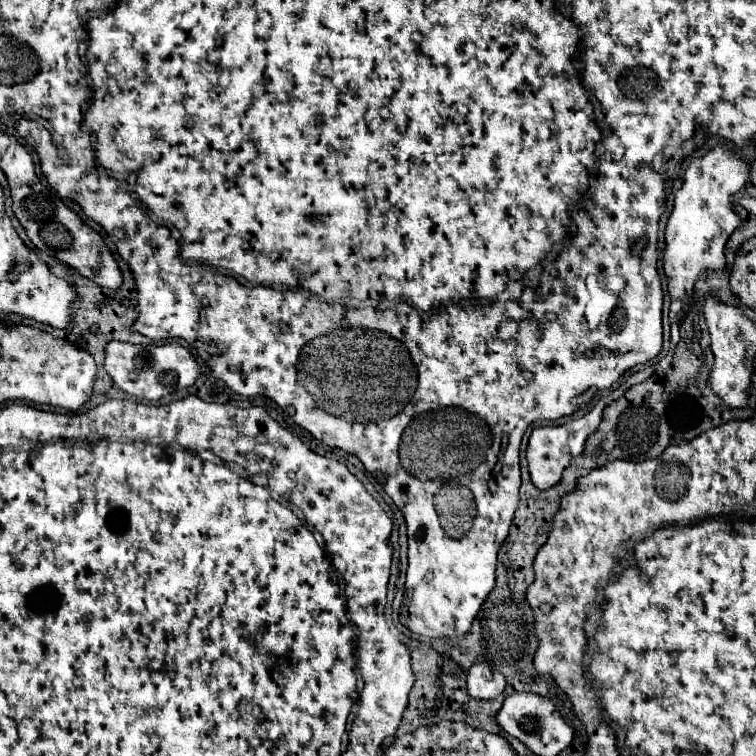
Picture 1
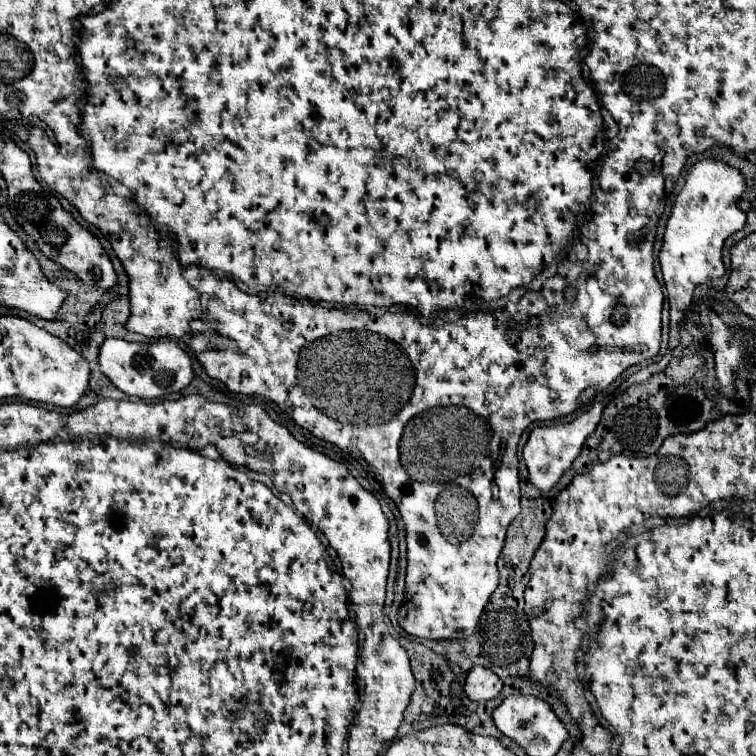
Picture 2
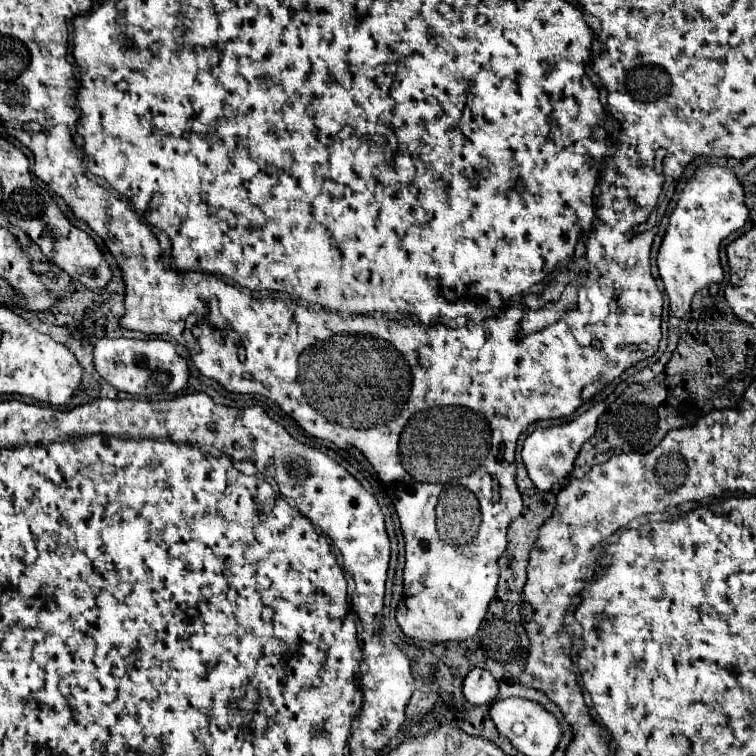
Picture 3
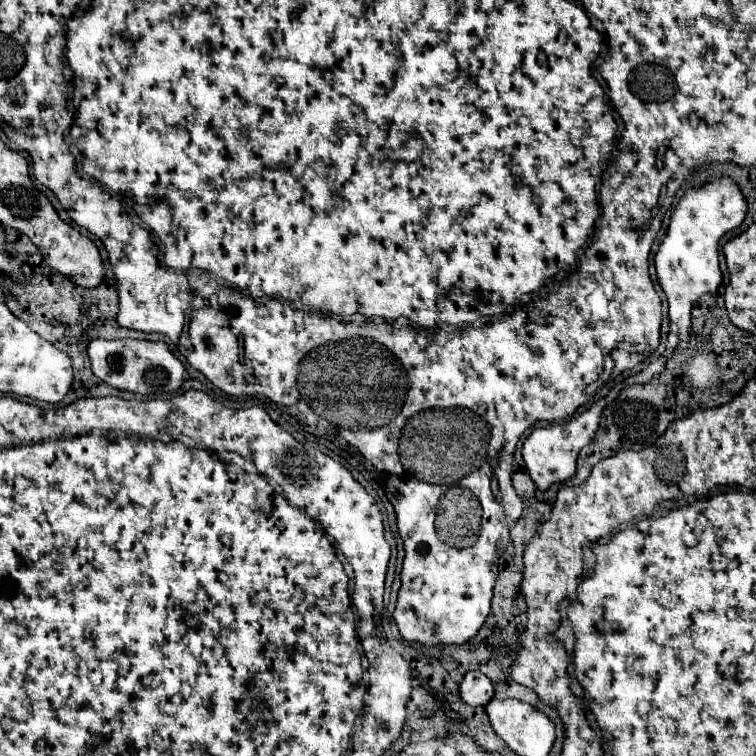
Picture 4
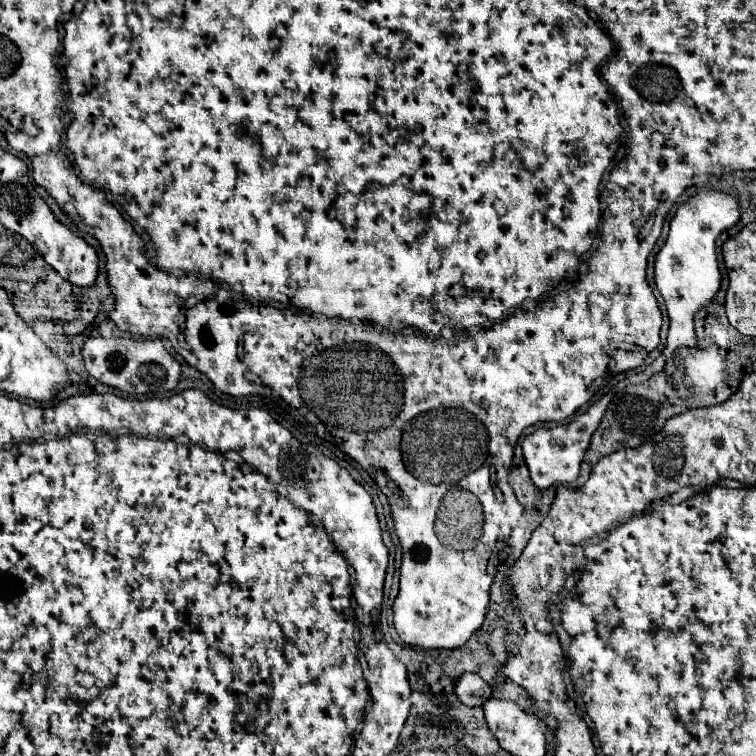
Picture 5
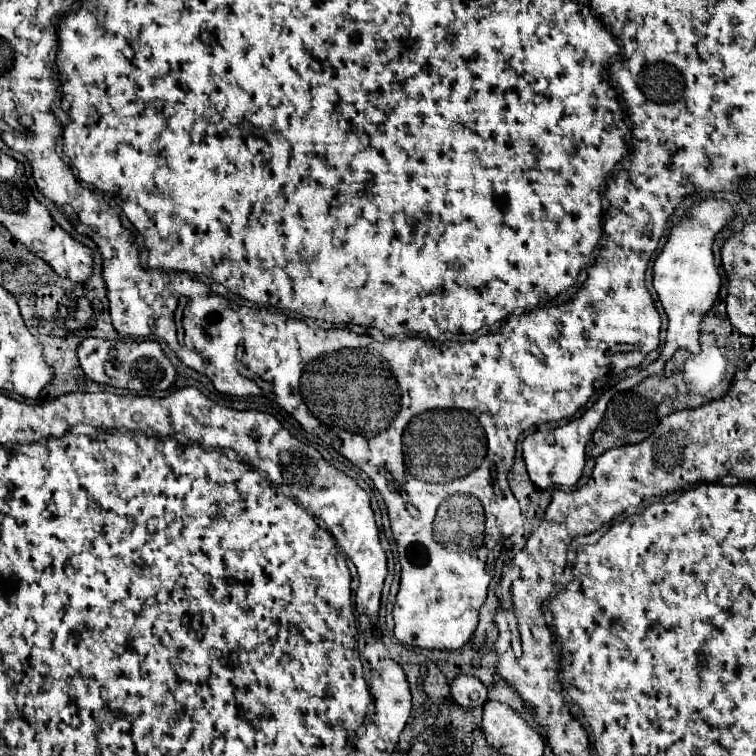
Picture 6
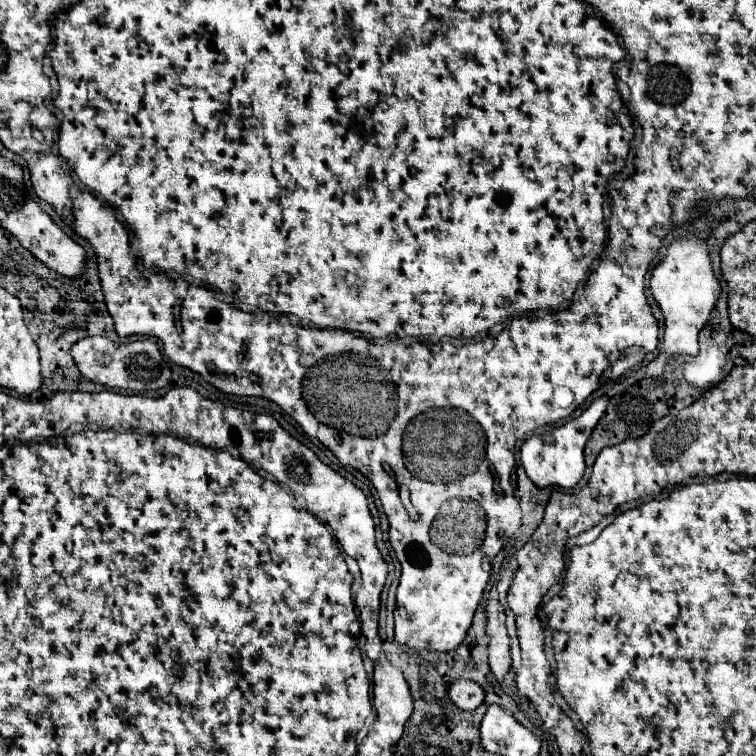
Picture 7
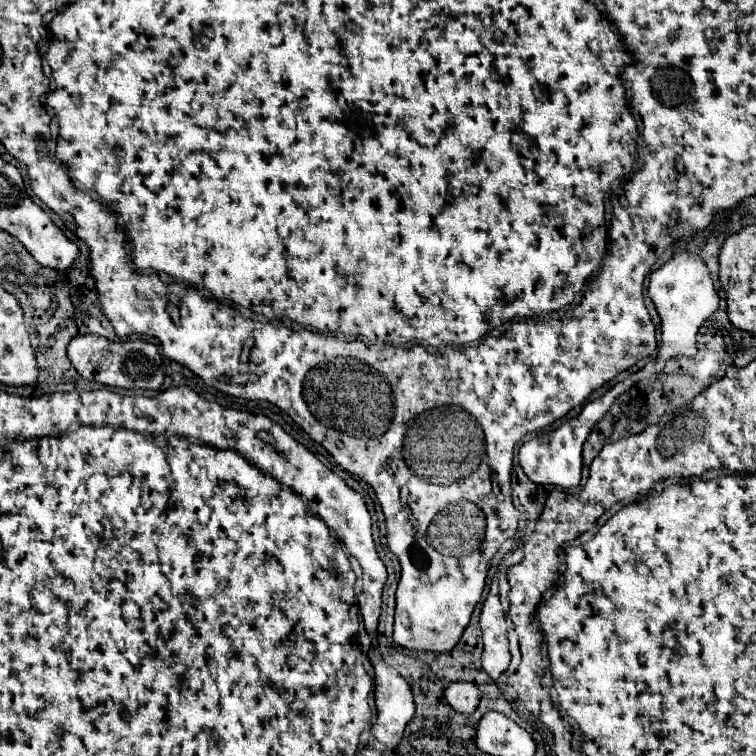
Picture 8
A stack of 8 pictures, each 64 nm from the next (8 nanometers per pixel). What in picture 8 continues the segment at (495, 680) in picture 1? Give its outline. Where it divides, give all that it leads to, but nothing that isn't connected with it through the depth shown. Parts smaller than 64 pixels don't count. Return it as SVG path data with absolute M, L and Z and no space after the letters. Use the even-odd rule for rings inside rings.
M452 682L444 690L444 698L454 710L472 714L480 702L480 690L470 682Z

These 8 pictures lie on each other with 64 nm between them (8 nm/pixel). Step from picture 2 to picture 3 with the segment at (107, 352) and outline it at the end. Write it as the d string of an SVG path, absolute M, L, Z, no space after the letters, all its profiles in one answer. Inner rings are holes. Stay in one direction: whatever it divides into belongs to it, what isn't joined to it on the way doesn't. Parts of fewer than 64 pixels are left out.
M102 338L94 346L94 366L98 374L108 380L116 390L154 398L158 394L176 394L188 382L188 362L168 340L128 340L128 338Z

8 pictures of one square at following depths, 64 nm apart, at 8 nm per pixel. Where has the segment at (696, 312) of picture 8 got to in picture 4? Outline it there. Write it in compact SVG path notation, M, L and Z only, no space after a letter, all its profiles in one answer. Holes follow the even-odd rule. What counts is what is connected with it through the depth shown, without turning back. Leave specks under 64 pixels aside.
M720 176L712 182L706 182L700 188L690 188L680 198L670 218L668 232L654 258L656 276L670 306L670 332L666 340L664 358L672 356L680 340L688 340L692 304L704 292L714 292L720 286L722 272L718 262L718 242L726 232L742 226L744 218L746 218L746 200L738 184L732 182L730 176Z

